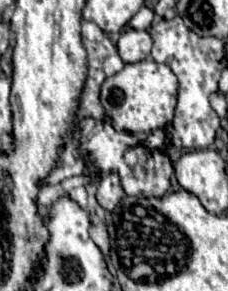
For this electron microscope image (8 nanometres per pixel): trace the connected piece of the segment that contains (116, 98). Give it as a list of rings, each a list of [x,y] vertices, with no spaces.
[[[155,60],[125,64],[121,72],[105,78],[99,98],[105,116],[113,120],[117,128],[131,134],[147,134],[157,128],[165,128],[173,120],[177,104],[177,78],[167,64],[157,64]]]

